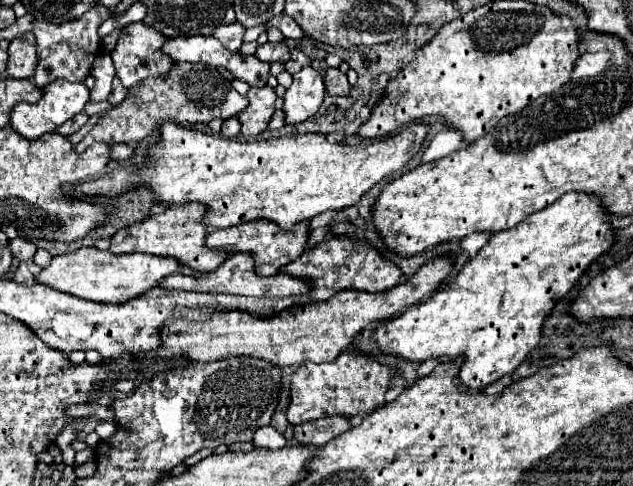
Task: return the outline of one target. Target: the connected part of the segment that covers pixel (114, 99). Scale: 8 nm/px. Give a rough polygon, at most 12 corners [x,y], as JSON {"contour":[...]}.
{"contour":[[113,79],[113,91],[107,97],[111,105],[119,105],[127,97],[127,89],[121,81]]}

